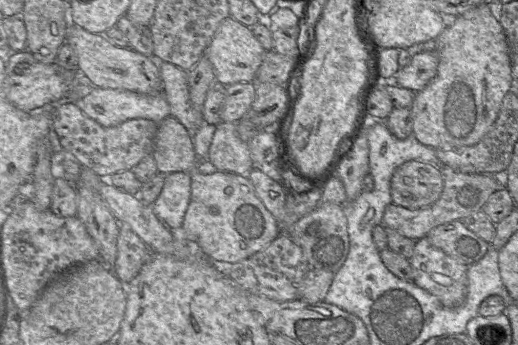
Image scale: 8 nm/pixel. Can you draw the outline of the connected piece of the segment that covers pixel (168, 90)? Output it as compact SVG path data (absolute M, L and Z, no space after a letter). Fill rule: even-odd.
M157 60L162 91L150 94L116 90L110 88L93 87L83 98L77 100L75 105L90 119L104 127L118 126L131 119L147 119L159 124L168 116L175 117L193 136L204 123L202 110L191 103L188 91L188 73L176 65Z

